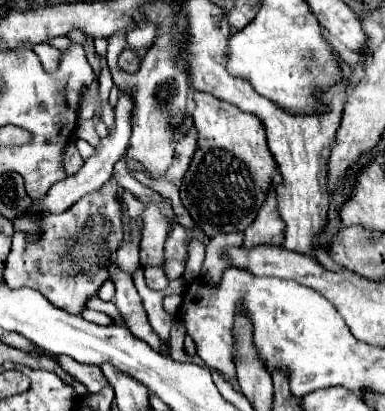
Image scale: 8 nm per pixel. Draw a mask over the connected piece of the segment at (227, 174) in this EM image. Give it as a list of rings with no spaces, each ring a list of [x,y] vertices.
[[[195,92],[195,102],[197,106],[193,110],[193,120],[199,132],[199,140],[197,140],[197,152],[181,182],[183,206],[189,210],[195,224],[209,238],[223,232],[245,232],[245,228],[253,224],[253,220],[257,218],[257,210],[265,202],[269,190],[281,182],[279,166],[265,142],[263,124],[259,122],[259,118],[253,118],[253,114],[243,114],[237,106],[225,104],[211,94]]]

